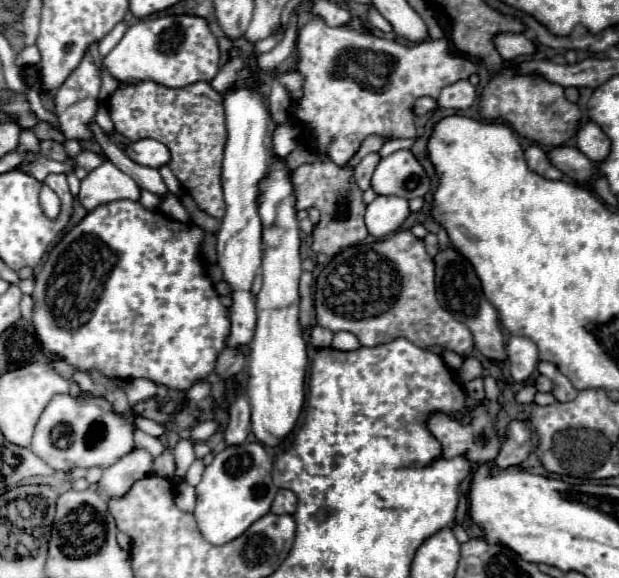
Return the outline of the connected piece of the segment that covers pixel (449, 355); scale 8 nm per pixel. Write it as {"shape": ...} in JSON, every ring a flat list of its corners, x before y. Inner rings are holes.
{"shape":[[442,352,442,360,444,360,444,364,446,364,452,372,460,370,460,366,462,366,462,362,464,362,464,358,462,358,460,354,456,354,456,352]]}

